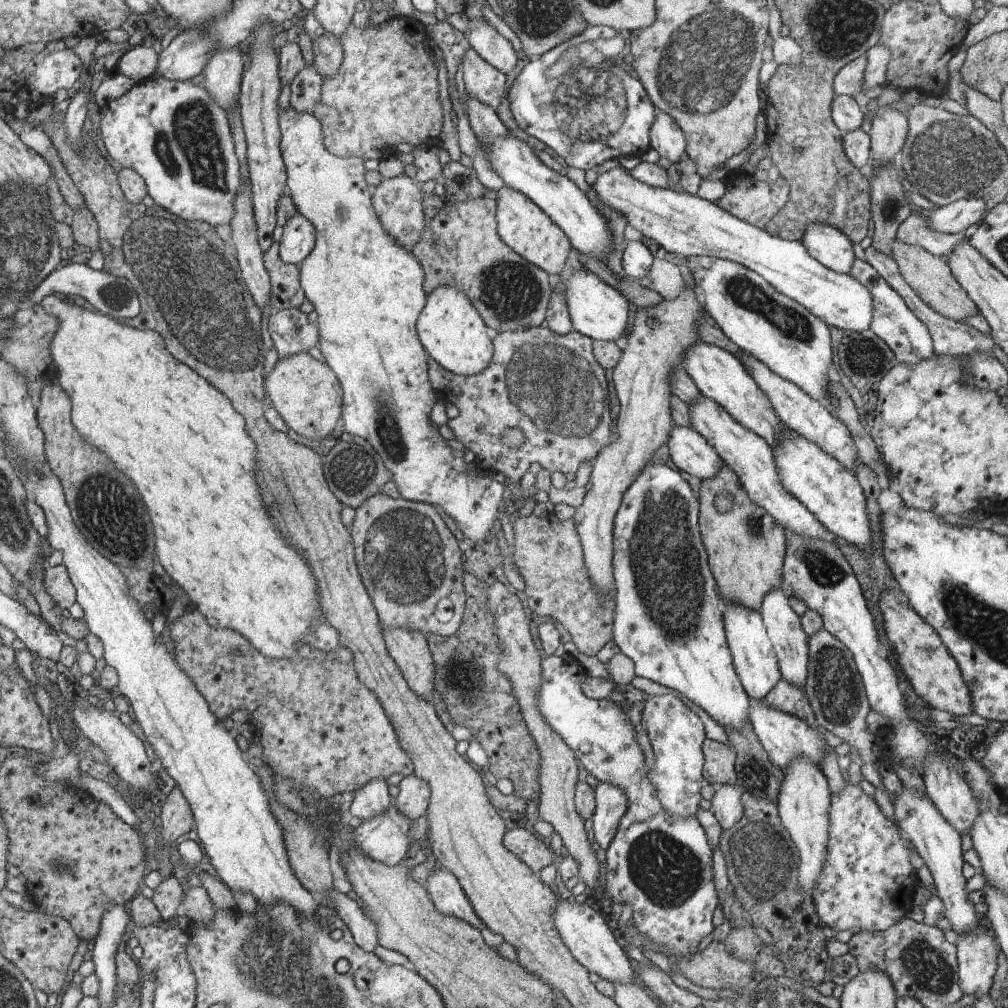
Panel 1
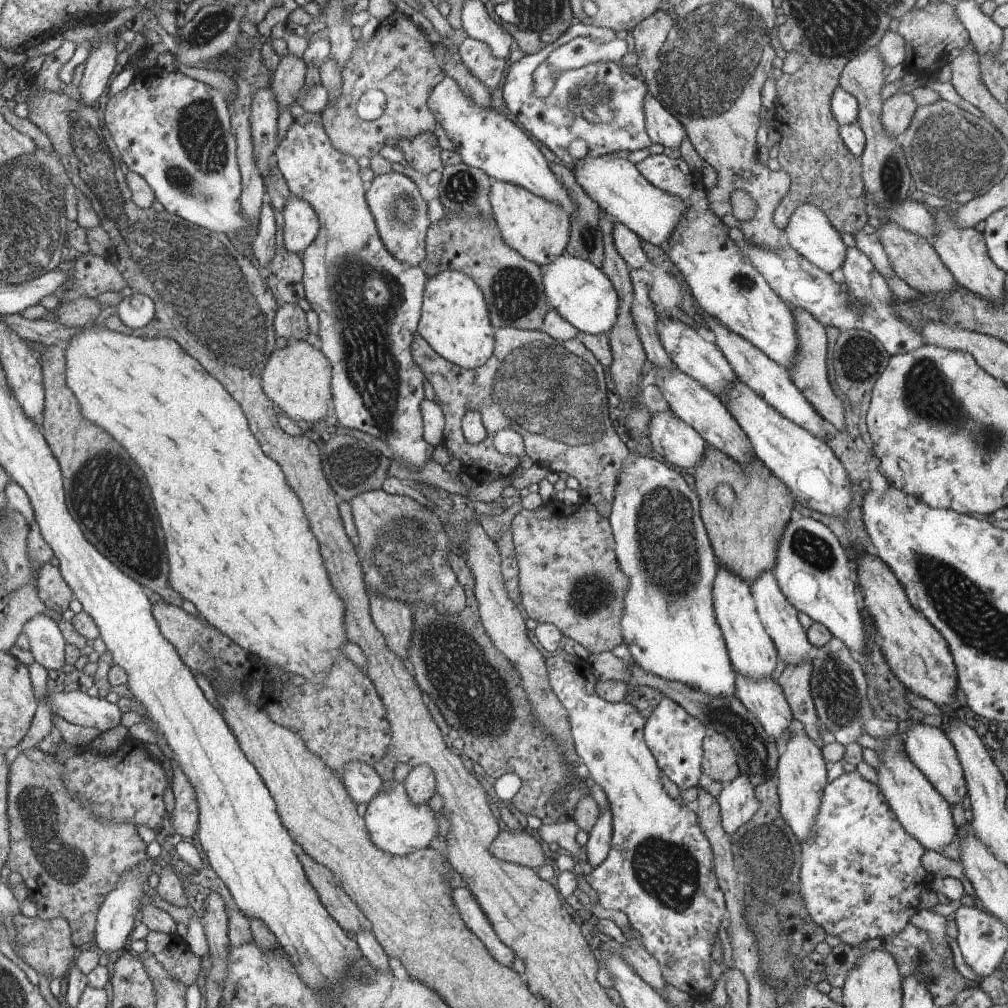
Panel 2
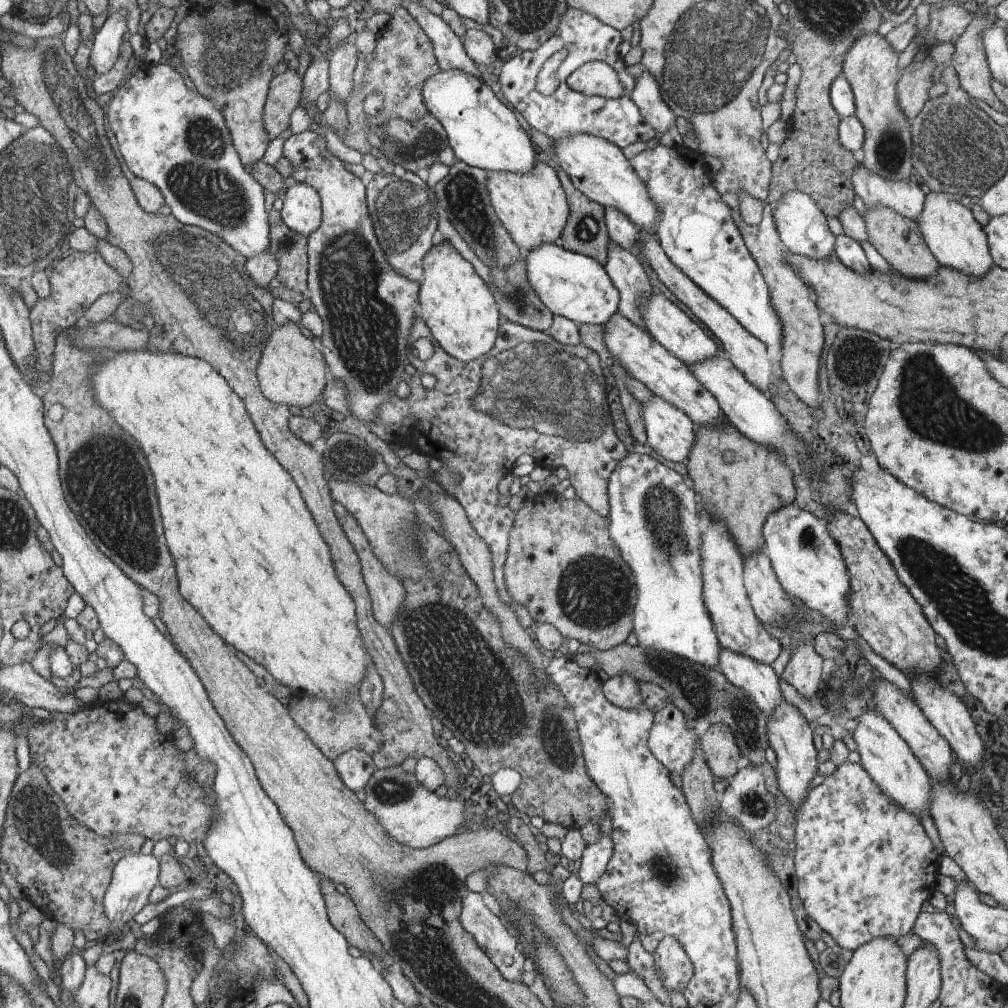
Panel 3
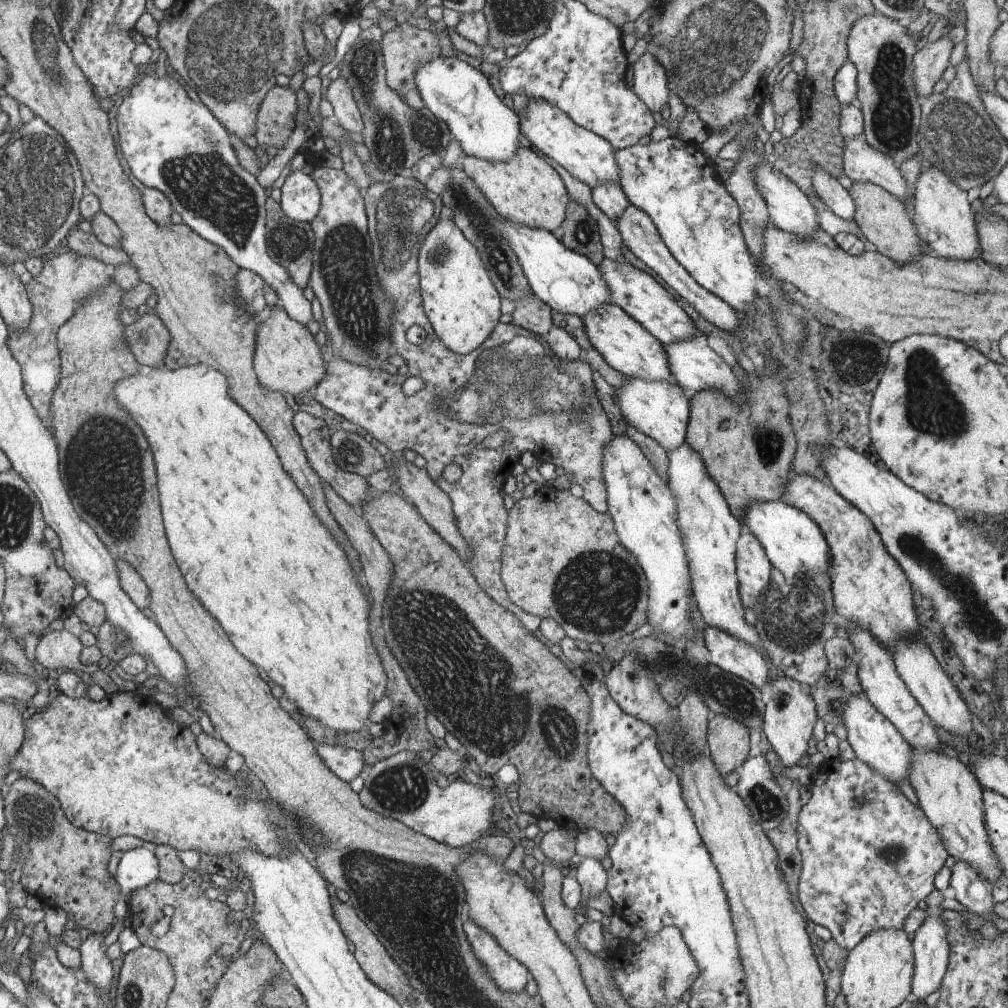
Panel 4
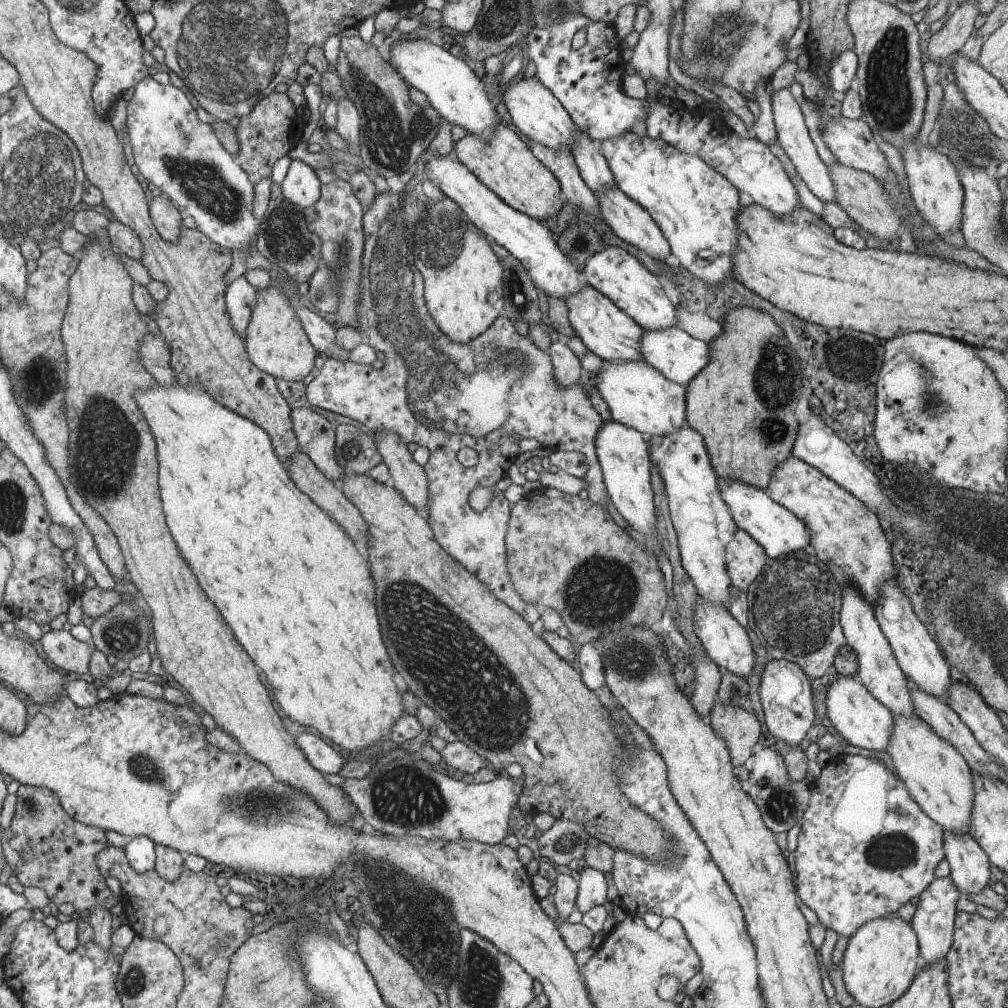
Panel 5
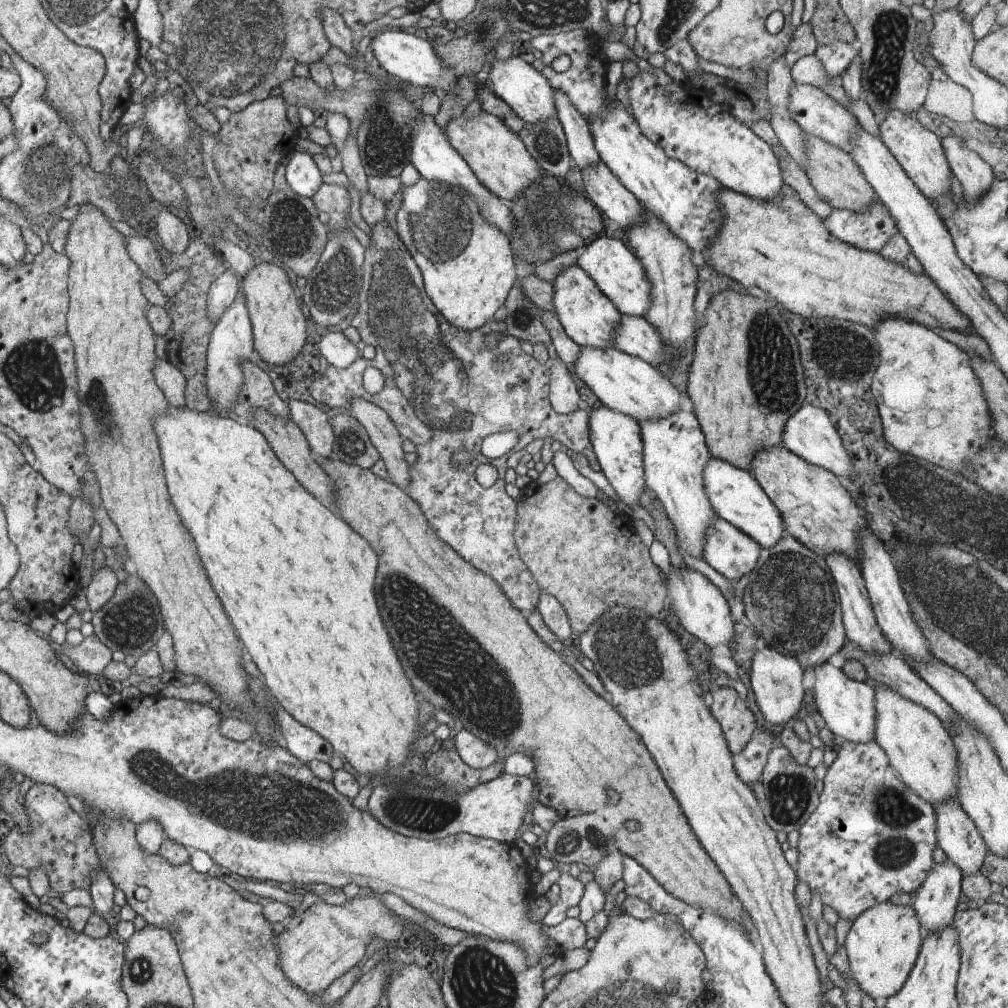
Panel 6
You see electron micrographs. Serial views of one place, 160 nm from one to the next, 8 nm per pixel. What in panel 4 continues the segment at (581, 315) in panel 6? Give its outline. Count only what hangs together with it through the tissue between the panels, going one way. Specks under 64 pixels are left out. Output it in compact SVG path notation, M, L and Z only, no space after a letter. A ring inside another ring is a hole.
M604 304L592 310L590 314L586 314L583 320L590 344L602 354L604 362L608 362L614 370L630 378L639 377L648 382L670 382L680 386L668 368L664 344L661 344L660 340L652 336L632 316L626 314L620 306Z

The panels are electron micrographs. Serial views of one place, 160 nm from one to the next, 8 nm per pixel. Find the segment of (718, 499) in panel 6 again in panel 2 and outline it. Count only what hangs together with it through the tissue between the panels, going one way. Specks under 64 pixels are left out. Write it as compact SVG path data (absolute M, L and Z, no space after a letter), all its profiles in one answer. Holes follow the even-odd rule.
M794 514L792 520L786 526L776 554L776 566L773 574L778 582L782 595L796 608L809 616L813 621L824 624L833 637L840 639L852 652L860 655L869 654L870 647L867 645L864 624L862 622L861 600L858 592L857 574L850 569L847 552L842 548L836 536L822 522L814 518Z

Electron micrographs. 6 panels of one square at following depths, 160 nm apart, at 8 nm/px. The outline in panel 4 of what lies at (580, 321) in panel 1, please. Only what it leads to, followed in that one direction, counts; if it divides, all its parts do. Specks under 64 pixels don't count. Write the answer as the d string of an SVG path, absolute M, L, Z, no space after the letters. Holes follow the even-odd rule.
M500 215L496 216L496 224L516 252L532 293L550 306L552 312L576 314L584 318L592 310L610 304L610 290L602 272L588 258L565 248L551 232L514 224Z

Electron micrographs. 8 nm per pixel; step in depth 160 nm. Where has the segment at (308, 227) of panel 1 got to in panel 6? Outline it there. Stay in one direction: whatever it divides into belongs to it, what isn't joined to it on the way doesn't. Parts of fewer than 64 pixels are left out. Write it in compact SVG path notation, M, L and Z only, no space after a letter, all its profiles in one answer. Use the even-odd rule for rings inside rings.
M294 151L285 166L285 177L293 191L300 196L313 198L320 188L323 174L307 151Z

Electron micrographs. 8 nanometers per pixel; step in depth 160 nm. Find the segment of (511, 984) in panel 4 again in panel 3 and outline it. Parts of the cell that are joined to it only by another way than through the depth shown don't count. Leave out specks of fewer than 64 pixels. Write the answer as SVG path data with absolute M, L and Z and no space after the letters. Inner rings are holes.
M469 892L468 897L464 898L463 916L459 918L459 922L463 923L467 932L476 940L482 950L487 952L492 962L499 968L500 974L503 974L503 978L508 978L508 981L521 981L522 973L528 968L528 960L507 923L502 918L498 918L484 904L482 894Z

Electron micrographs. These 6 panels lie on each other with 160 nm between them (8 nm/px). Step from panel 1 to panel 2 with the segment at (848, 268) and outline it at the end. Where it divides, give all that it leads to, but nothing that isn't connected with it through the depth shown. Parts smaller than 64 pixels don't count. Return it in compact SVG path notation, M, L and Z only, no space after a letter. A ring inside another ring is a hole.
M802 204L788 219L785 231L790 248L794 248L798 254L825 272L838 275L846 260L847 246L838 230L835 230L830 220L824 216L824 212L812 204Z

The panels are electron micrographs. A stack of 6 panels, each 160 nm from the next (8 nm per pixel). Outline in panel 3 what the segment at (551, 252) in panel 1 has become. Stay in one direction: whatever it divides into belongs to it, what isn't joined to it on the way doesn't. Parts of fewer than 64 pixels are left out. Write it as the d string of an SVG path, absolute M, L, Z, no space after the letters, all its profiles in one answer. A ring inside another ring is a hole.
M545 157L538 160L536 168L528 174L489 172L486 187L498 220L523 253L554 244L566 229L569 218L567 194L557 172L546 164Z

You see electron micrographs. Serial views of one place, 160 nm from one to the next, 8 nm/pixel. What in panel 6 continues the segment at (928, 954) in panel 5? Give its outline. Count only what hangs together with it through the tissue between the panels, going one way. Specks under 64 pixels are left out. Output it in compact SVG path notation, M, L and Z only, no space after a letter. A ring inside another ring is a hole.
M950 859L932 865L912 904L919 918L923 940L928 933L942 930L946 925L952 924L952 920L957 913L956 907L960 900L963 875L960 867L956 866L956 863L953 863Z

